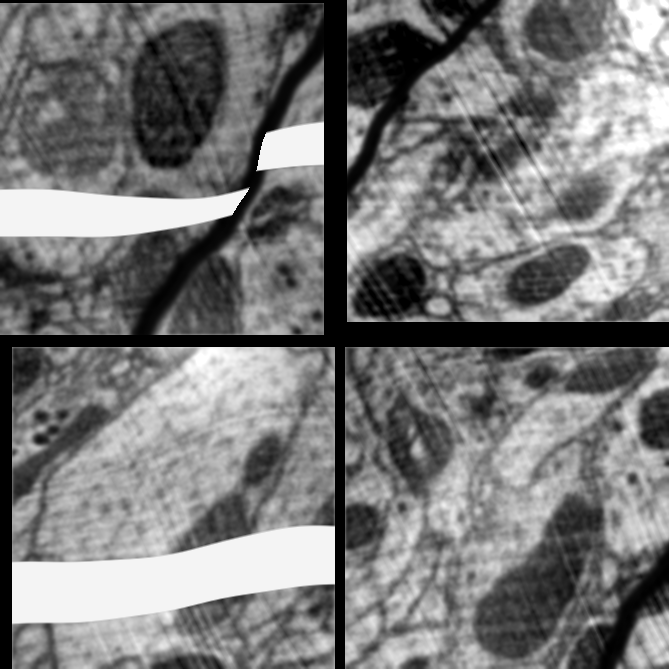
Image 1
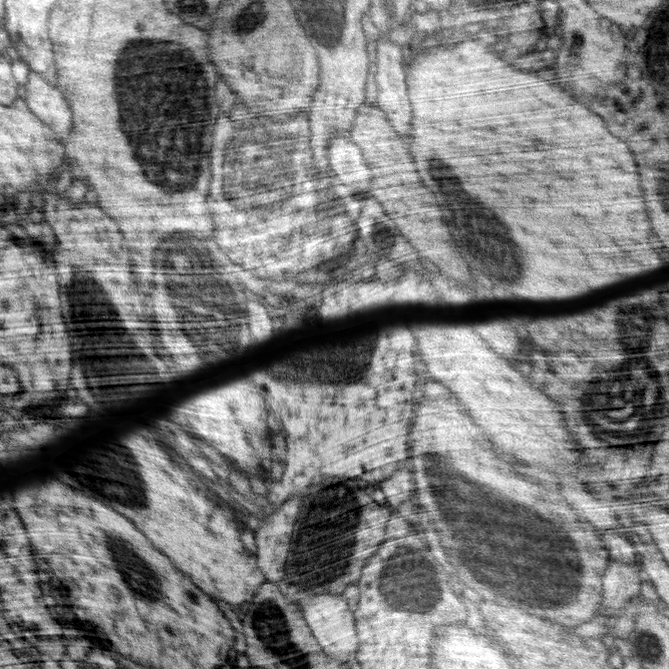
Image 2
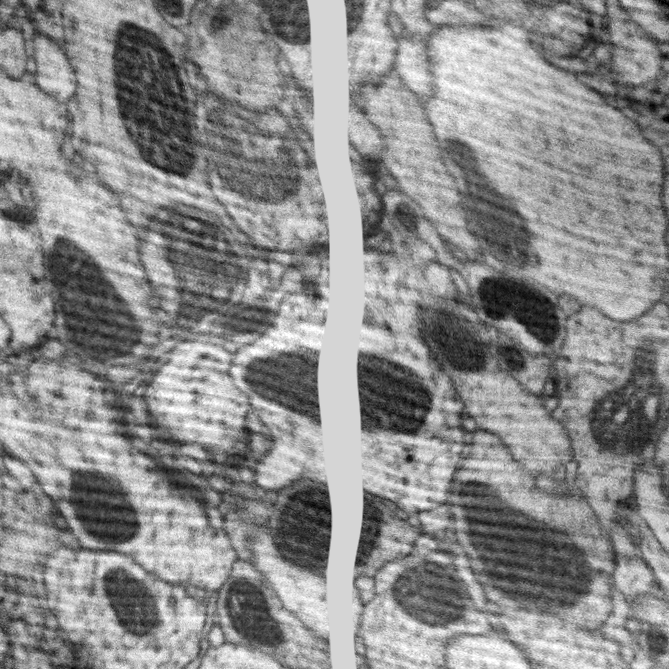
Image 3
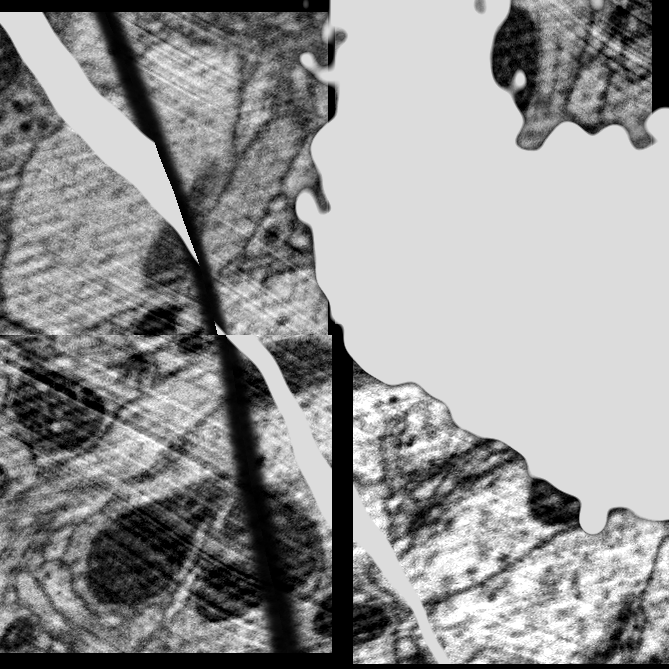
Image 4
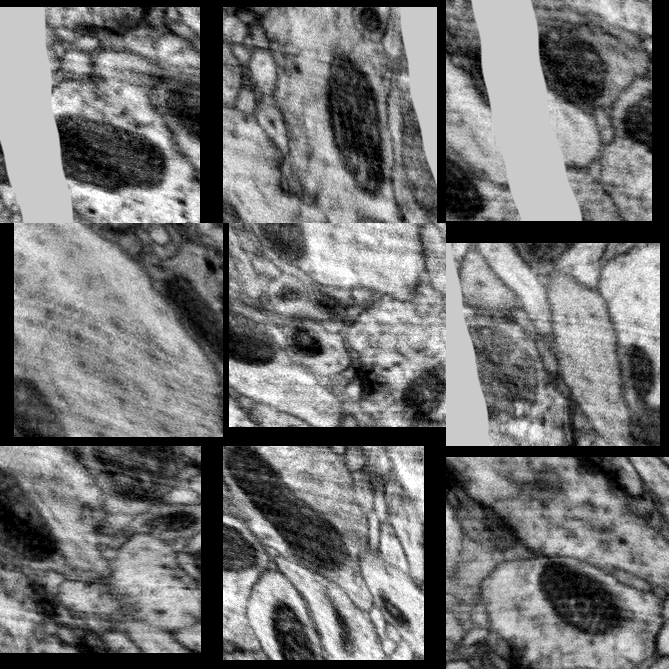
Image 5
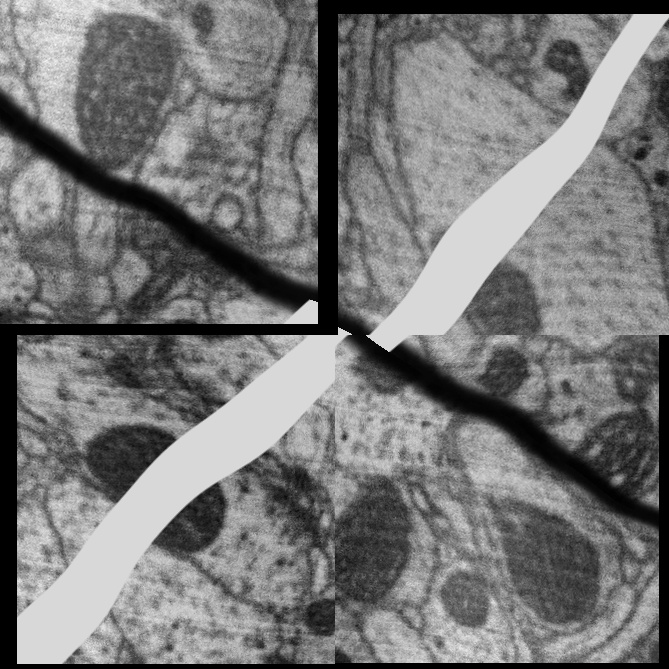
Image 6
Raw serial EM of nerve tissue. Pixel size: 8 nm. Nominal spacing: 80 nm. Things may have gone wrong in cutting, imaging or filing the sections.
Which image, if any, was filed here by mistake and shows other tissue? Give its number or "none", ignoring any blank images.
none

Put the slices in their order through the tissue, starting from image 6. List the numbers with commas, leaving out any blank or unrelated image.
6, 4, 2, 3, 1, 5

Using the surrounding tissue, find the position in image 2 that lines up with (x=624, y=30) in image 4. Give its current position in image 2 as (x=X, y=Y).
(x=10, y=55)

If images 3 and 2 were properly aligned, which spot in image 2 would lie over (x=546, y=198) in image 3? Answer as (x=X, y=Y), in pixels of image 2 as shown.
(x=520, y=201)

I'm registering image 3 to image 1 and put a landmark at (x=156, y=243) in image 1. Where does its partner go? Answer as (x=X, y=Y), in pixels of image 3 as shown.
(x=194, y=219)

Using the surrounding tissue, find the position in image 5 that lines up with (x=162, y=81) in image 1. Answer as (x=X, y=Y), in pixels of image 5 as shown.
(x=363, y=111)

